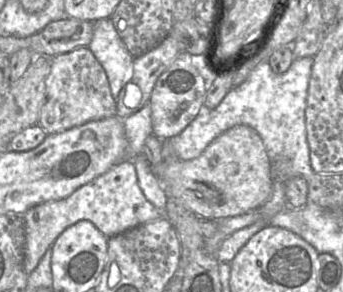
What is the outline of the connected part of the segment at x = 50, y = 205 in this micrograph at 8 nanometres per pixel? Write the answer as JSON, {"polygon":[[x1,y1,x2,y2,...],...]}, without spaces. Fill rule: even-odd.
{"polygon":[[121,161,68,197,33,206,22,215,26,236,24,271,29,275,56,238,78,221,90,221,105,237,111,238,161,216,162,213,145,198,140,189,133,161]]}

